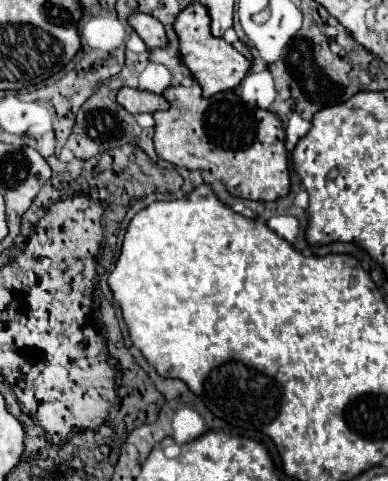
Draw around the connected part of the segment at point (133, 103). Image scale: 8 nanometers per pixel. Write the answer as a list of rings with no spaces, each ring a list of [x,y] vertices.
[[[121,88],[117,92],[117,102],[131,114],[141,114],[141,112],[153,114],[157,110],[169,108],[169,102],[163,96],[145,90],[135,90],[135,88]]]

